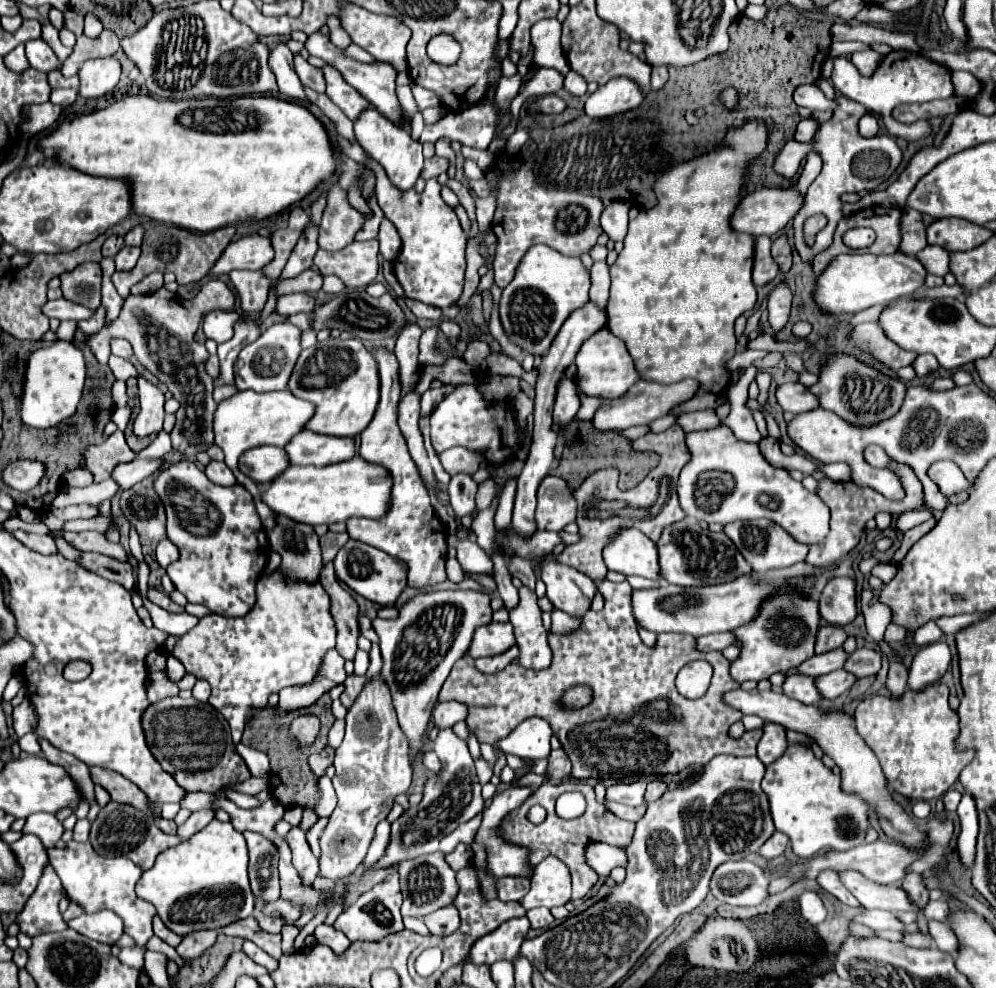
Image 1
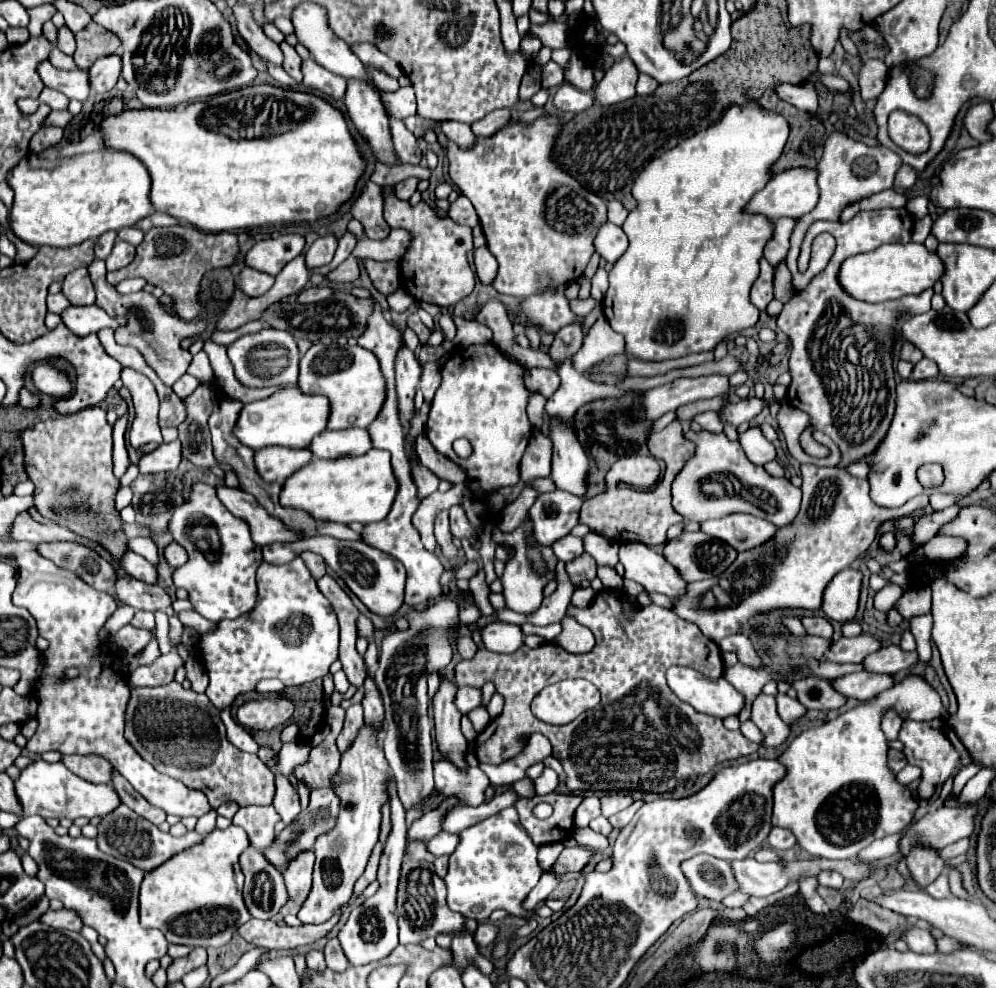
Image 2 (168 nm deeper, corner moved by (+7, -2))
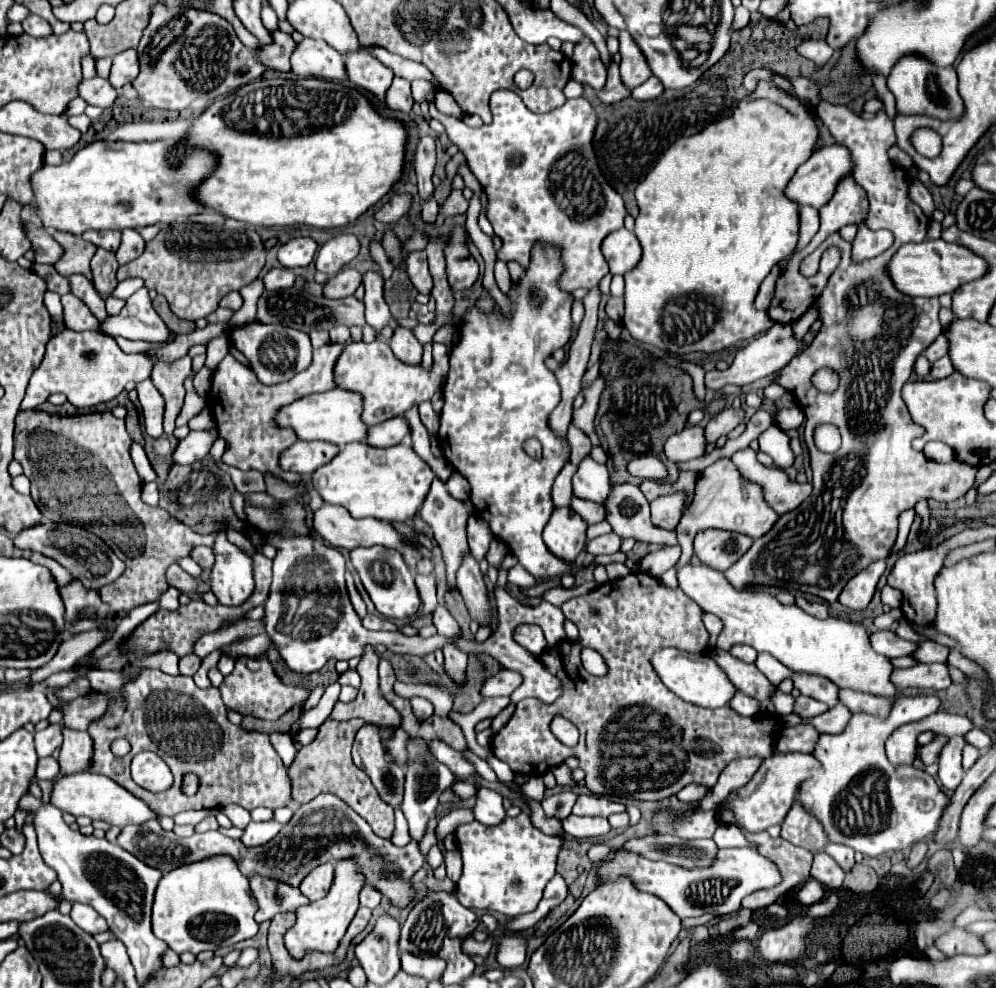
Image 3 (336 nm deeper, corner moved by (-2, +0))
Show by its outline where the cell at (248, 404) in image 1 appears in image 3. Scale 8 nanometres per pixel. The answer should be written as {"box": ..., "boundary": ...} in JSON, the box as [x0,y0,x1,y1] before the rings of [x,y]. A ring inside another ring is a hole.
{"box":[277,389,367,447],"boundary":[[[331,389],[315,395],[301,397],[299,401],[293,401],[291,405],[283,407],[277,413],[277,423],[285,427],[293,427],[299,439],[305,441],[329,441],[339,447],[353,443],[353,441],[365,441],[367,439],[367,425],[361,419],[361,395],[345,389]]]}

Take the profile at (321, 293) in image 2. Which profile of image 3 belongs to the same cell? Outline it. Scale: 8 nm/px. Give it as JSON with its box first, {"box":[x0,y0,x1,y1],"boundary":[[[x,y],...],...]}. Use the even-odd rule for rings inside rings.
{"box":[325,267,361,299],"boundary":[[[345,267],[341,273],[337,273],[333,279],[325,283],[325,297],[329,299],[349,297],[357,291],[359,285],[361,285],[361,273],[357,269]]]}

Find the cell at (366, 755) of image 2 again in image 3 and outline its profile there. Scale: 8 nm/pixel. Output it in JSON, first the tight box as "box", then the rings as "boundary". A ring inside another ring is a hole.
{"box":[283,859,363,959],"boundary":[[[345,859],[335,863],[335,881],[329,889],[327,897],[309,903],[301,909],[297,909],[297,921],[295,925],[283,935],[283,943],[293,959],[303,959],[307,953],[319,951],[319,953],[333,953],[337,945],[341,943],[351,919],[355,917],[355,911],[359,909],[359,891],[363,889],[363,875],[359,873],[359,867],[355,861]]]}

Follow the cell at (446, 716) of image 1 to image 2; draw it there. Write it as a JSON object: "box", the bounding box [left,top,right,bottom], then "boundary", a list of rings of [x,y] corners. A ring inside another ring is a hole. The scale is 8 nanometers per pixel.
{"box":[456,687,480,715],"boundary":[[[462,687],[458,693],[456,693],[456,707],[462,715],[470,713],[472,709],[476,709],[480,705],[480,691],[478,689],[472,689],[472,687]]]}

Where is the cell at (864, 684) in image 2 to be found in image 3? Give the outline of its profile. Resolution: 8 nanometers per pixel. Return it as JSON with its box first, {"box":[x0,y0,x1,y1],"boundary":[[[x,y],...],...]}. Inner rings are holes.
{"box":[893,663,951,693],"boundary":[[[947,663],[915,665],[911,669],[897,669],[893,673],[893,683],[901,689],[915,689],[921,693],[937,693],[951,685],[951,675]]]}

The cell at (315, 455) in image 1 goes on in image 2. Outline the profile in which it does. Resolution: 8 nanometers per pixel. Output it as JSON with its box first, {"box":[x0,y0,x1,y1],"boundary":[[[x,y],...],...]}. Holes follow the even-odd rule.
{"box":[306,429,372,459],"boundary":[[[344,429],[344,431],[324,431],[312,439],[306,447],[318,459],[340,459],[340,457],[358,457],[372,449],[370,435],[366,429]]]}

